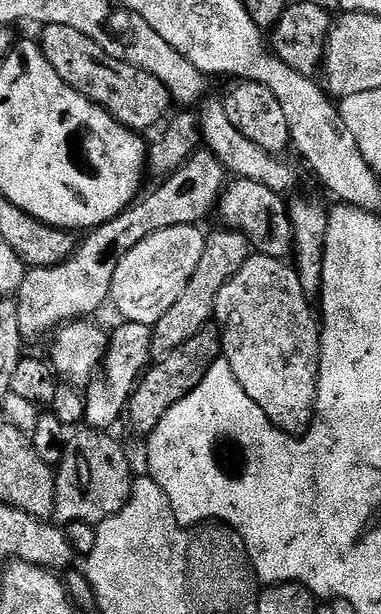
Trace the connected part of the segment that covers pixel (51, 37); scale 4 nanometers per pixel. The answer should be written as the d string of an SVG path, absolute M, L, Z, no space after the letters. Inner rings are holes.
M46 24L43 25L41 32L44 33L38 37L40 51L43 52L46 62L54 66L58 78L62 78L81 96L85 96L87 100L103 108L123 128L130 128L137 134L144 134L147 128L154 127L156 123L159 125L169 115L170 97L166 86L158 77L143 72L133 64L108 56L98 45L90 42L86 34L78 34L78 30L70 30L70 26Z

